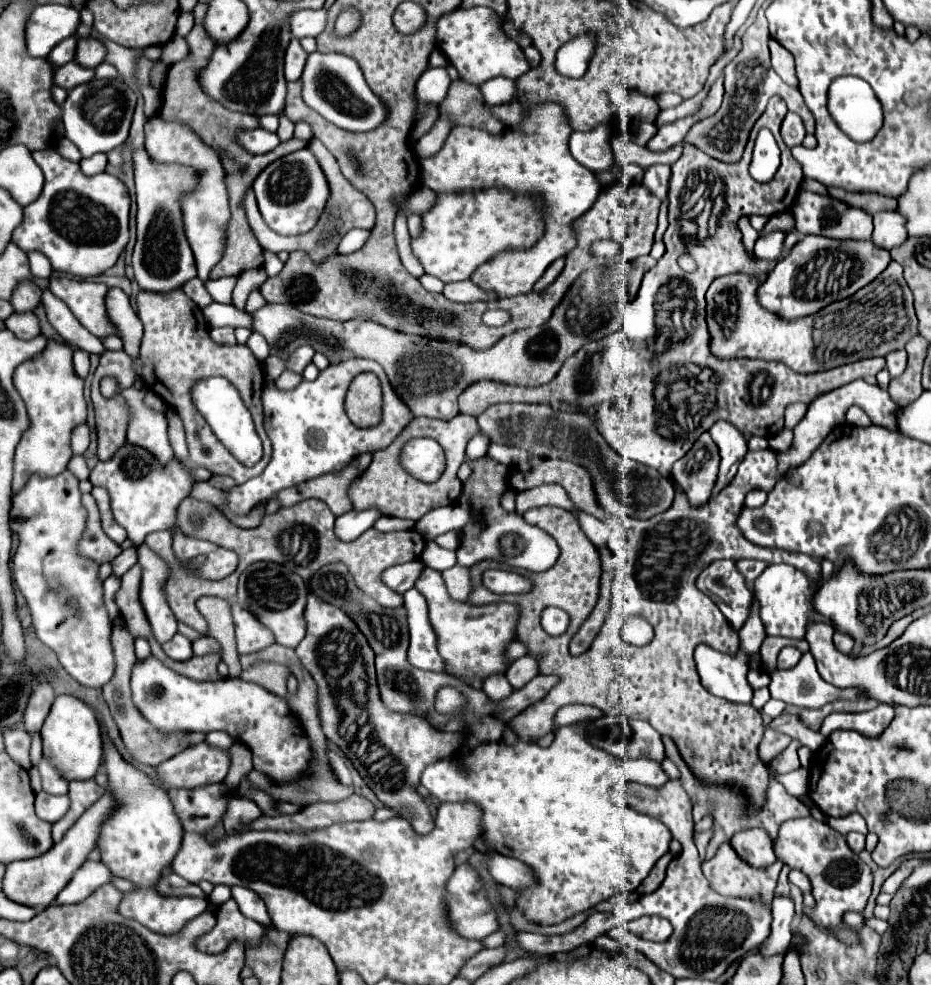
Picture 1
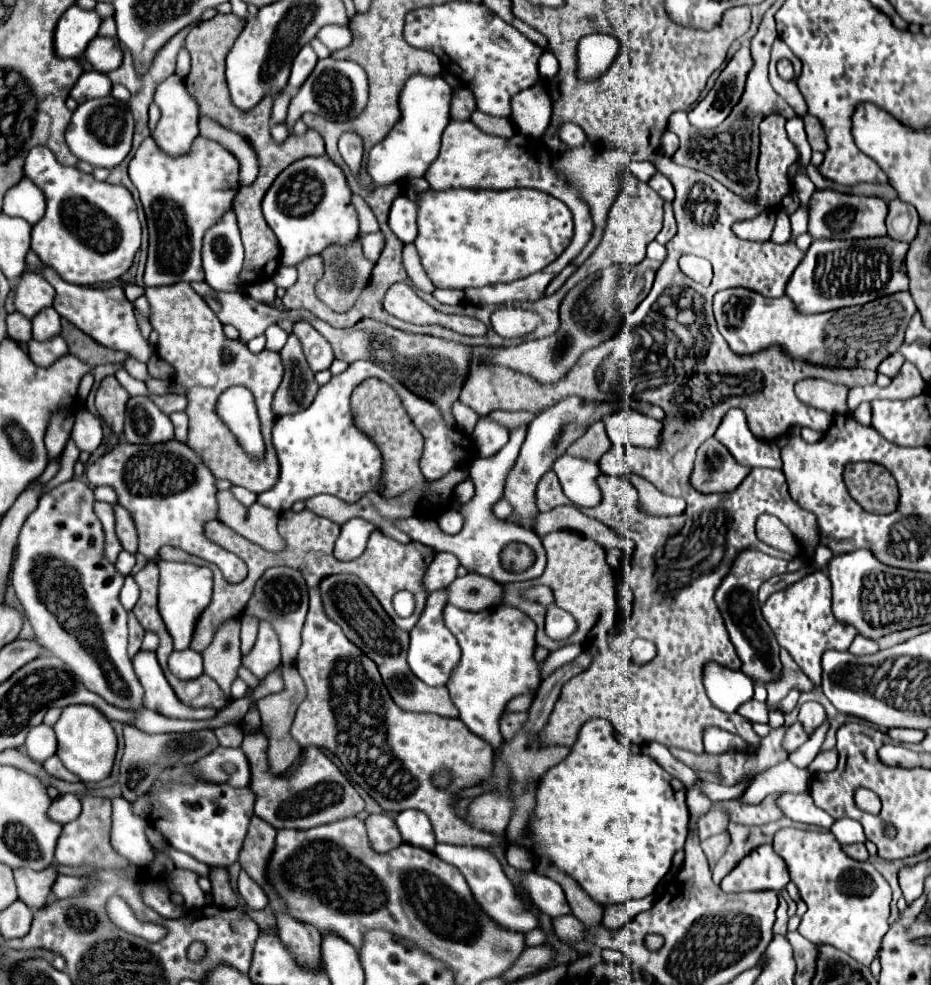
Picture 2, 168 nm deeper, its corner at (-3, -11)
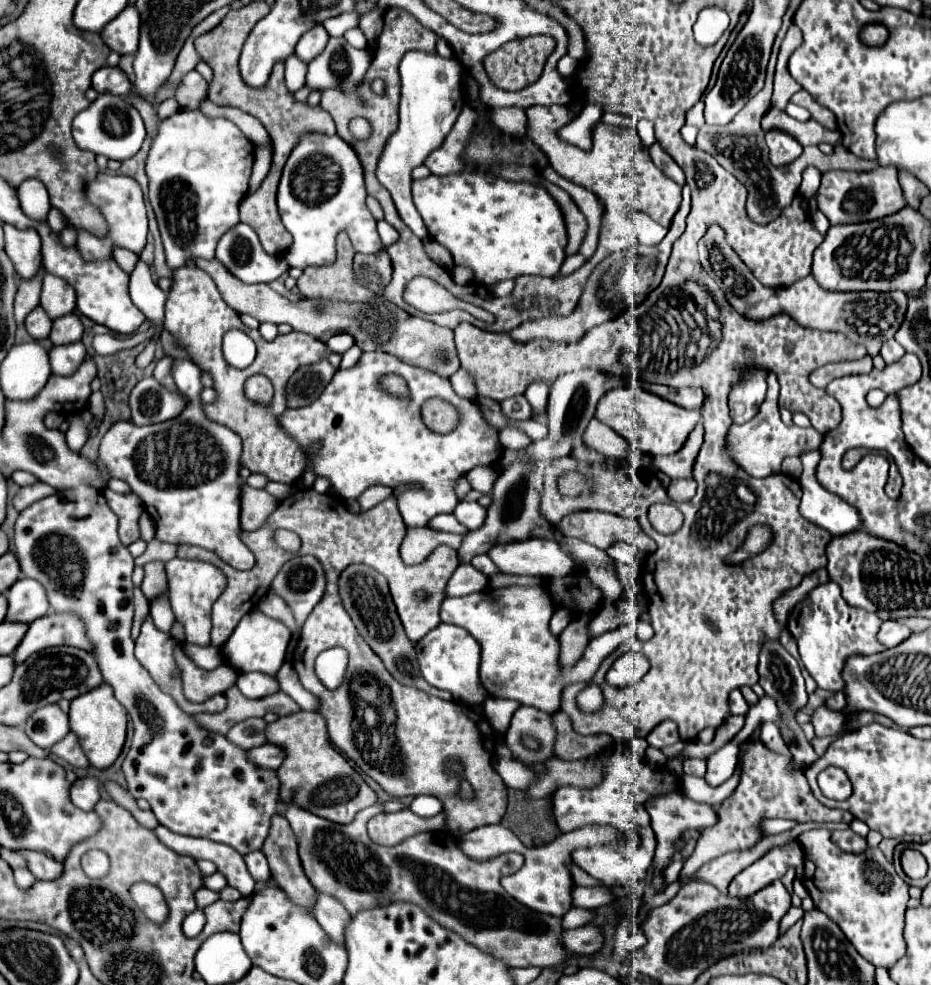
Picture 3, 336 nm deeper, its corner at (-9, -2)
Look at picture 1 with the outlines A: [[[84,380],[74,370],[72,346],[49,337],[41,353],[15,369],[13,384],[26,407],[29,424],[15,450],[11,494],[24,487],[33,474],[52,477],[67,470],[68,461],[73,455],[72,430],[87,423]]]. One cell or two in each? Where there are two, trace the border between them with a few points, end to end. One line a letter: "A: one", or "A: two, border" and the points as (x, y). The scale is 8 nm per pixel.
A: one

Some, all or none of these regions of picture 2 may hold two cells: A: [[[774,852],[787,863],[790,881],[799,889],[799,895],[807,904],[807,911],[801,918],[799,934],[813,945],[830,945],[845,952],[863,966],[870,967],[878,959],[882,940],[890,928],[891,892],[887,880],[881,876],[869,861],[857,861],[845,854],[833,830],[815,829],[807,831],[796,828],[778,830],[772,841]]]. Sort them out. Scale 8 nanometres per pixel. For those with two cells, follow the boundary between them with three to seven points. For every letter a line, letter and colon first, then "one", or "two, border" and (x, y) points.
A: one

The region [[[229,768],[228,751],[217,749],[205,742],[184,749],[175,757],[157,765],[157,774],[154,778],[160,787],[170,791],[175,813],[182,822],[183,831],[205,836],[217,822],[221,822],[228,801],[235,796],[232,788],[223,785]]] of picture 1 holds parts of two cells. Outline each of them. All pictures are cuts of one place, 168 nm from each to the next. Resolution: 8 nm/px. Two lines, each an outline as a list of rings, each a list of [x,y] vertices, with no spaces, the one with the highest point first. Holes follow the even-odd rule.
[[[203,742],[157,765],[154,778],[160,787],[169,791],[177,788],[197,789],[205,785],[223,784],[229,768],[228,751]]]
[[[223,784],[205,785],[197,789],[177,788],[170,794],[183,831],[203,836],[217,822],[221,822],[228,801],[235,796],[233,789]]]

